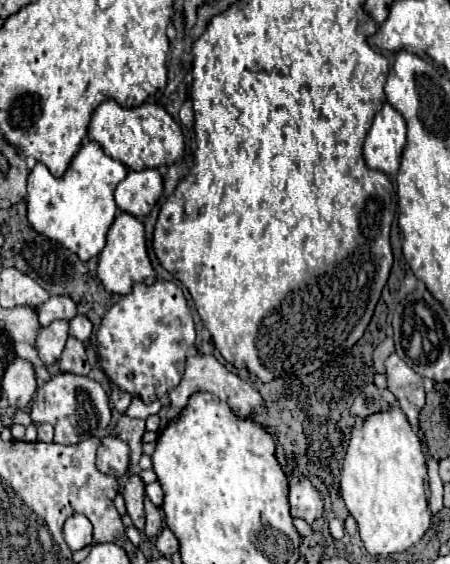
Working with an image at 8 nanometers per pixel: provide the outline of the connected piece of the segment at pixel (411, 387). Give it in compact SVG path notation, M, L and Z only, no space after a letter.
M392 354L386 360L386 376L388 376L388 390L396 396L400 410L406 414L408 422L416 432L420 432L418 414L424 406L424 386L422 376L418 376L398 354Z

